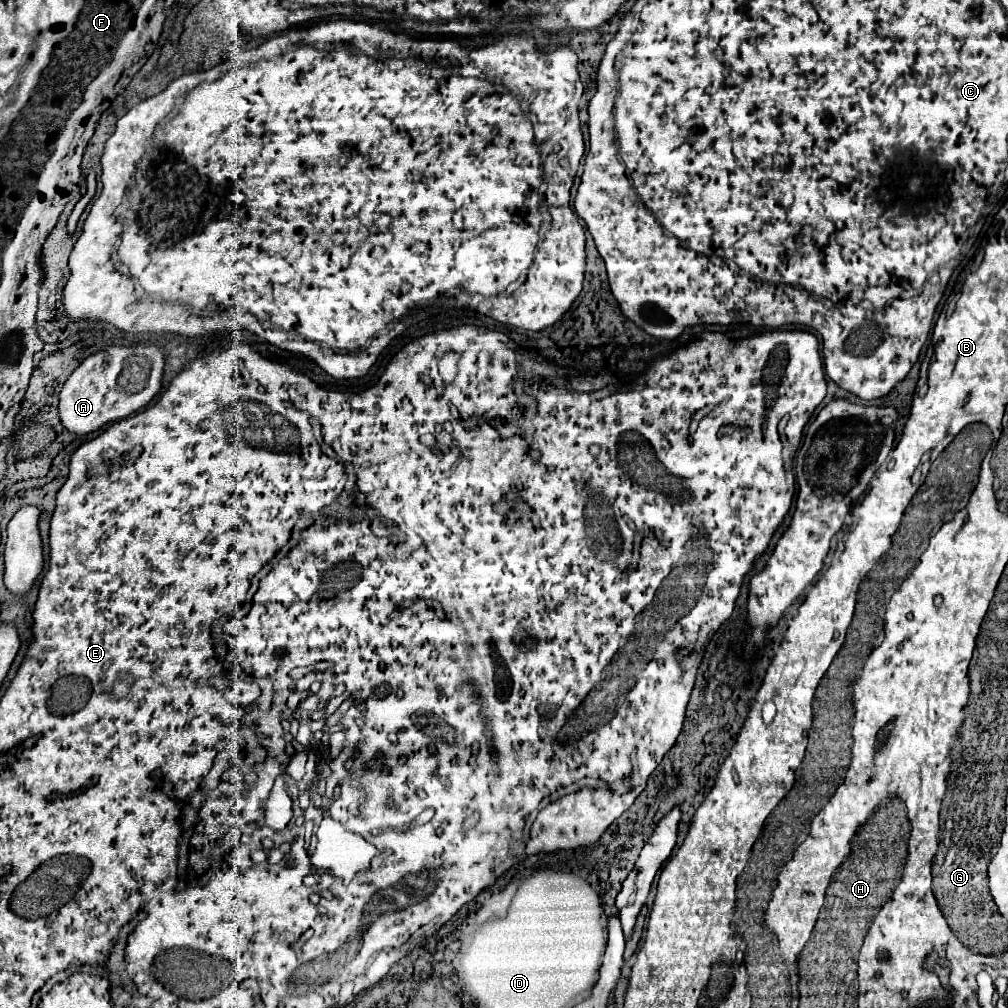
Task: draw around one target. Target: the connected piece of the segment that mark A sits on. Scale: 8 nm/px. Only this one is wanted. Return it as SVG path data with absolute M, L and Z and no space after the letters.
M111 346L81 362L81 366L67 378L59 394L61 424L77 434L87 436L111 422L125 420L129 414L143 410L163 382L163 352L155 346Z

